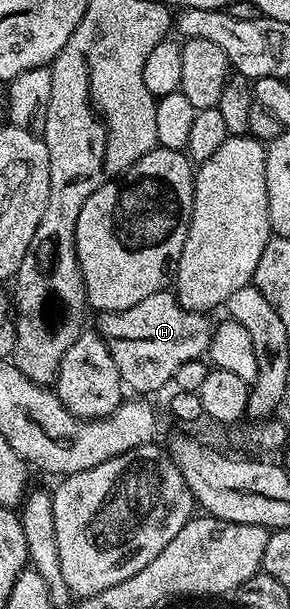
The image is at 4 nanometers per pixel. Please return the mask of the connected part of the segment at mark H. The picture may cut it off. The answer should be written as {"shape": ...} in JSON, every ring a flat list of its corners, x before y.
{"shape":[[168,290,142,298,142,302,130,306,130,310,105,312,99,319,99,334,107,342,118,366,123,387,133,388,136,394,156,392,167,384,171,385,182,362,199,360,207,353,214,327,205,313,182,307]]}

